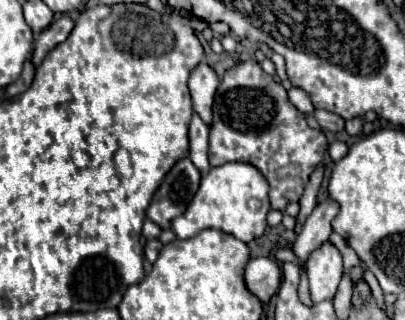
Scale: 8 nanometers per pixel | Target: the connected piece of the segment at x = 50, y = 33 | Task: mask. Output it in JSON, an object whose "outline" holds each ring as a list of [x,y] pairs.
{"outline":[[[61,16],[61,18],[57,18],[49,28],[45,28],[45,30],[39,34],[39,38],[35,40],[33,58],[31,58],[31,62],[33,62],[35,68],[39,68],[41,60],[43,60],[57,44],[61,44],[61,42],[69,36],[69,32],[73,30],[73,24],[75,24],[75,22],[73,22],[69,16]]]}

